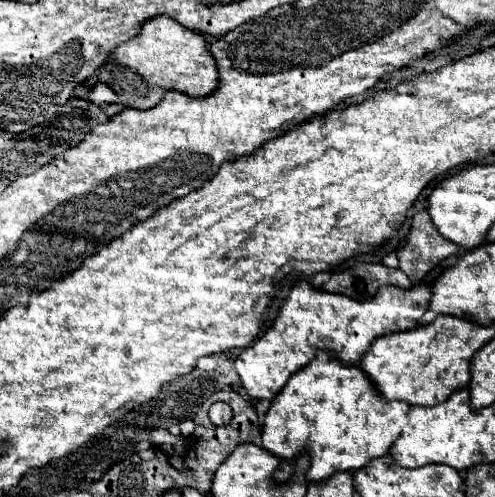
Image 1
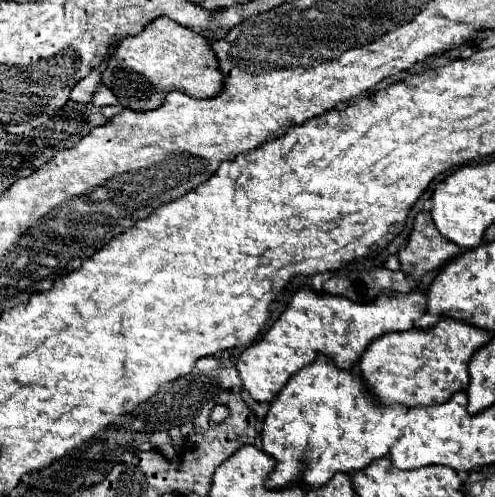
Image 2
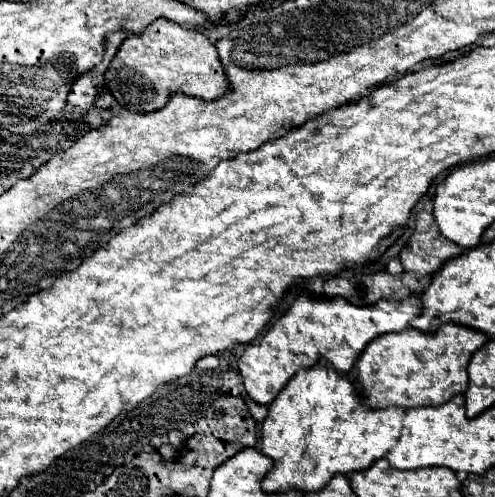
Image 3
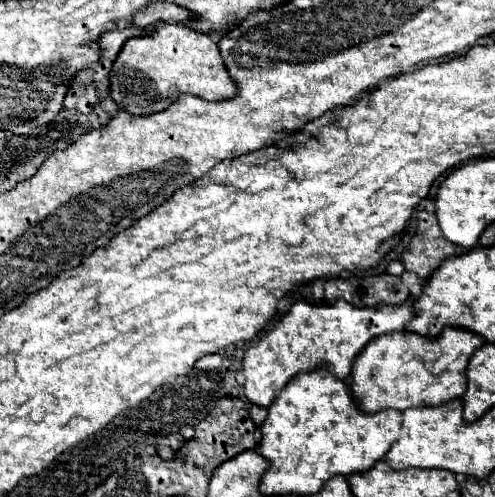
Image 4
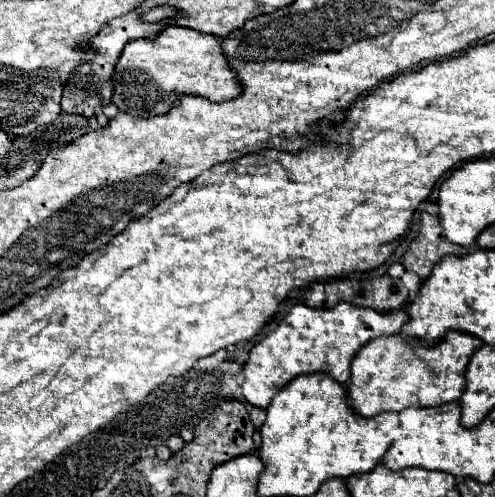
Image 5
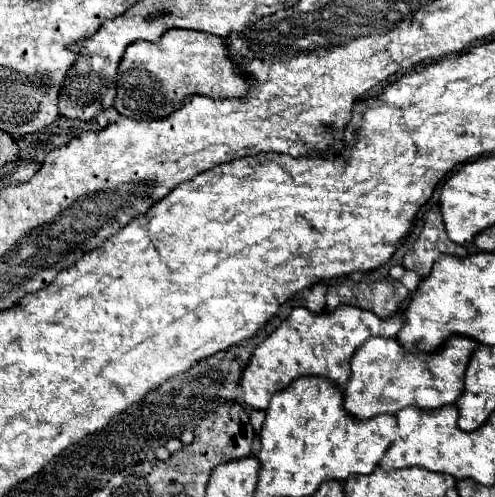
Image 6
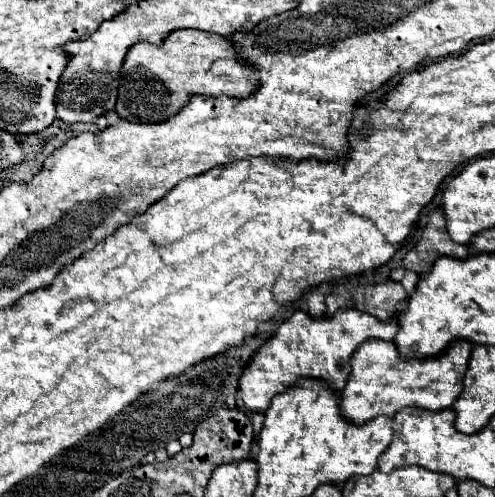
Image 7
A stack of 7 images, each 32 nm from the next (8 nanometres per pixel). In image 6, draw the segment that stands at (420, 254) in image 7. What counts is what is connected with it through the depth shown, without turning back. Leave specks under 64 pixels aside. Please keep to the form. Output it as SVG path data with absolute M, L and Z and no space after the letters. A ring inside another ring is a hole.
M426 214L418 240L412 244L412 248L404 256L404 268L414 270L420 278L424 278L432 270L432 264L444 254L462 258L468 254L468 248L452 244L452 240L444 236L444 224L440 220L440 214L434 214L434 216Z

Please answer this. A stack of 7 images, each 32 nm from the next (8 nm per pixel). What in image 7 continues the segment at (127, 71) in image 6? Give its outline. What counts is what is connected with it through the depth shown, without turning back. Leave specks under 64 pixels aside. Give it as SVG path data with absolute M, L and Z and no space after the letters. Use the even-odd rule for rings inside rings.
M174 30L160 46L138 42L128 50L120 70L116 112L124 120L160 122L184 108L194 94L246 98L256 86L256 72L236 58L230 38L200 30Z

